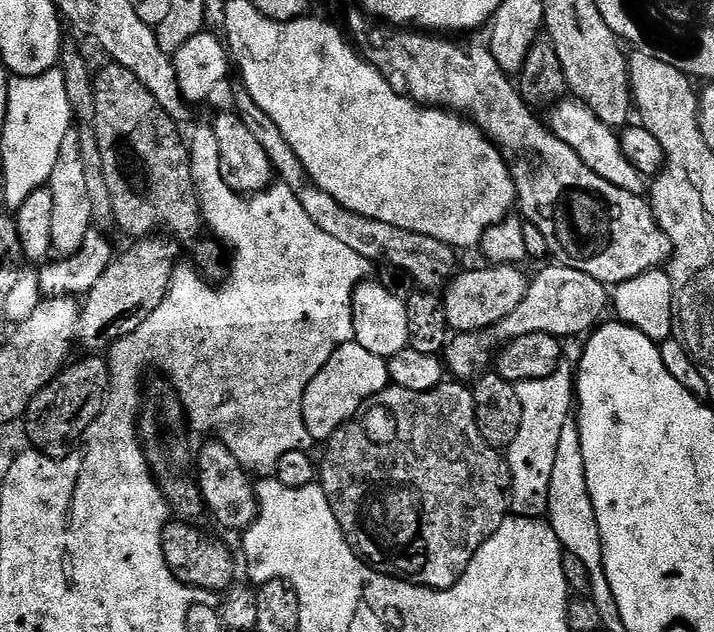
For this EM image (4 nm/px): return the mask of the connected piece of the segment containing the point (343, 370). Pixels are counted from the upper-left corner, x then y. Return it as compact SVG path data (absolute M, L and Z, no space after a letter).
M355 342L336 349L330 362L326 362L322 370L318 370L304 395L304 425L313 441L331 440L335 432L377 392L376 379L380 374L382 376L382 372L376 367L381 367L381 364L379 357Z

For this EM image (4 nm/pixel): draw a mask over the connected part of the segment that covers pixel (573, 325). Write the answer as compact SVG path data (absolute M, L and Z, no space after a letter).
M556 264L553 268L544 268L535 277L531 277L528 289L526 290L526 298L522 298L522 302L518 302L518 306L514 309L505 320L501 320L498 328L499 331L504 331L504 340L516 340L522 335L530 335L535 332L555 336L557 338L564 338L564 336L580 336L591 333L596 325L602 320L605 315L604 307L609 307L610 292L601 281L594 279L592 276L580 271L575 266L567 266L563 268L562 265Z

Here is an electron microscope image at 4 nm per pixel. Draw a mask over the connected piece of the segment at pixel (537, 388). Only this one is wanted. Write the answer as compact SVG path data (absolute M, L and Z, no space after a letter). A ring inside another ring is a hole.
M562 362L552 375L525 380L520 386L521 416L518 440L512 448L512 468L516 476L516 490L522 490L525 500L545 497L549 488L556 448L566 419L572 415L575 399L574 368Z

